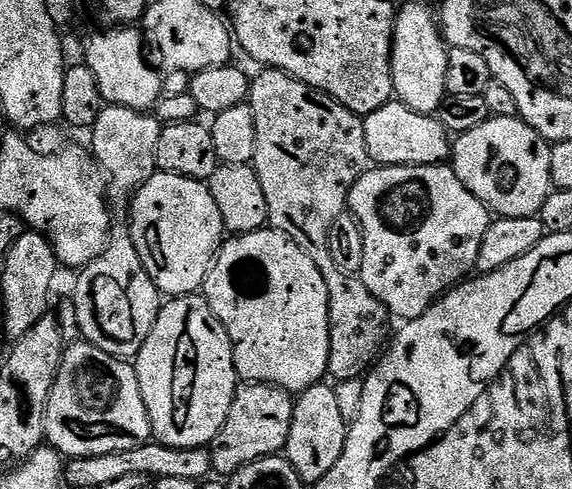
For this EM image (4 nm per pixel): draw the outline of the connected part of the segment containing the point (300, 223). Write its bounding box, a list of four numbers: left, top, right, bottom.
[248,69,392,383]

